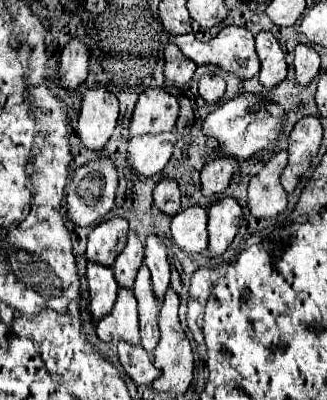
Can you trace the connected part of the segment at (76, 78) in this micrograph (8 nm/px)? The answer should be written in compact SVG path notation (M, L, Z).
M71 38L67 46L61 50L59 76L61 84L67 88L77 88L87 78L87 68L91 62L91 50L85 46L81 38Z

